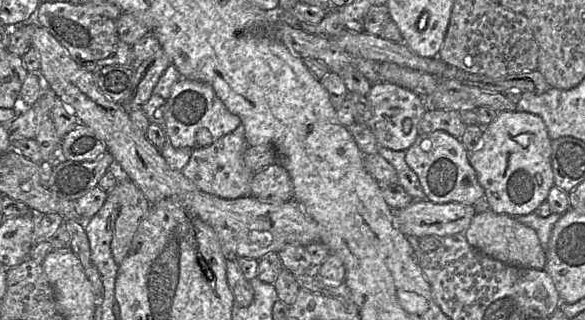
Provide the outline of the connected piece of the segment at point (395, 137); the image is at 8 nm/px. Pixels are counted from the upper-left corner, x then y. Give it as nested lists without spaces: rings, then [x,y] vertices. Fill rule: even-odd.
[[[383,82],[373,84],[367,97],[372,106],[372,118],[368,128],[376,137],[378,145],[395,151],[406,151],[419,135],[418,124],[427,110],[424,98],[396,84]],[[406,119],[412,121],[409,133],[403,131]]]

